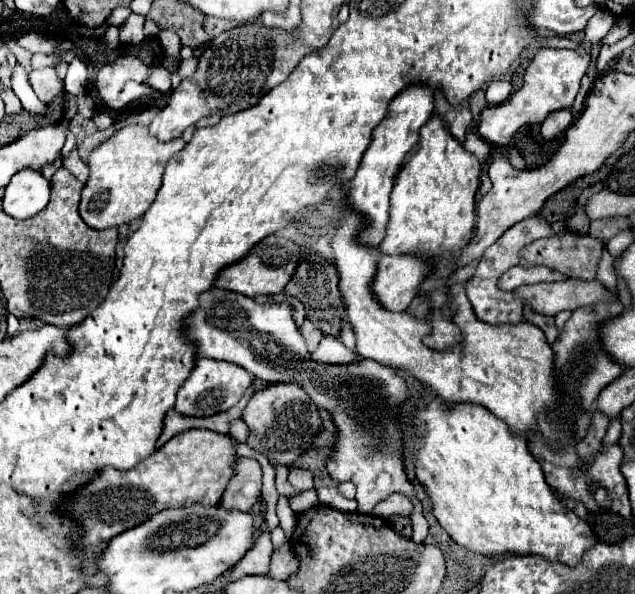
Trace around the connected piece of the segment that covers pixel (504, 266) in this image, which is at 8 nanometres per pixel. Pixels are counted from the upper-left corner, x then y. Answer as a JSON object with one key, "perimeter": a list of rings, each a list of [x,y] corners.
{"perimeter":[[[532,216],[532,218],[526,218],[518,224],[514,224],[512,228],[508,228],[498,240],[494,246],[490,246],[486,250],[486,256],[478,262],[478,268],[472,276],[472,280],[468,280],[464,284],[464,290],[466,290],[466,296],[468,300],[472,302],[472,308],[476,312],[476,316],[482,320],[482,322],[488,322],[488,324],[514,324],[514,322],[520,322],[522,320],[522,304],[516,302],[514,294],[512,292],[502,292],[498,290],[496,282],[498,278],[512,266],[518,264],[518,250],[528,244],[528,242],[534,242],[538,238],[546,238],[546,236],[552,236],[554,232],[550,230],[550,224]]]}

